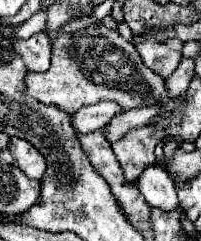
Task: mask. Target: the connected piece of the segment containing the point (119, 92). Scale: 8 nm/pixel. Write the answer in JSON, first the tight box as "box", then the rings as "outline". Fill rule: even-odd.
{"box":[23,25,181,127],"outline":[[[91,25],[87,29],[75,33],[59,33],[55,41],[51,41],[51,67],[45,73],[27,73],[23,79],[25,95],[33,97],[45,105],[55,105],[61,111],[73,115],[79,107],[97,103],[101,99],[115,101],[123,105],[125,111],[139,105],[161,103],[161,113],[153,123],[157,127],[169,127],[171,123],[181,121],[181,99],[169,99],[165,89],[165,81],[145,67],[137,49],[125,41],[117,31],[107,29],[103,25]],[[163,113],[173,113],[171,117],[163,117]]]}

